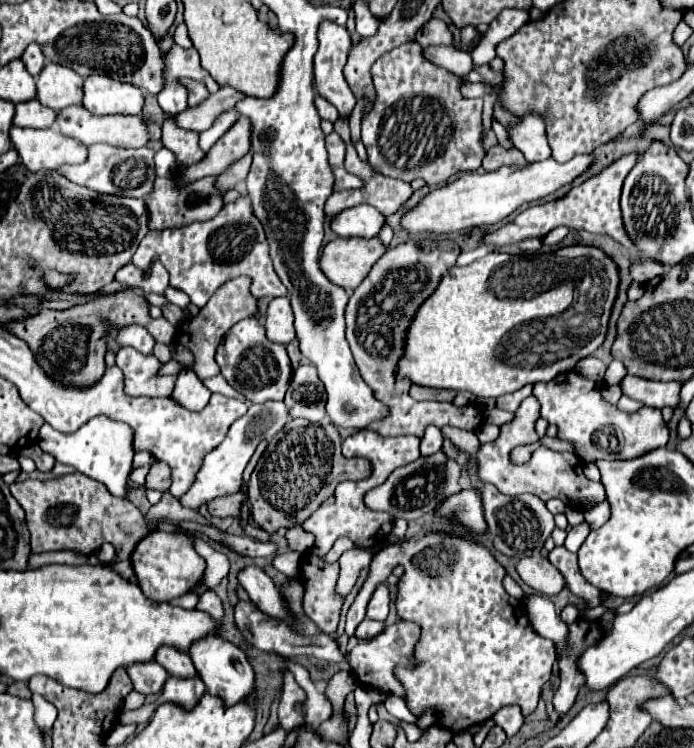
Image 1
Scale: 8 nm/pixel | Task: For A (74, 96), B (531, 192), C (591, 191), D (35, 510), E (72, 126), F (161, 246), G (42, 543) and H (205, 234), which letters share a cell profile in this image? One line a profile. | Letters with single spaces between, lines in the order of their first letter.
A
B
C
D G
E
F H

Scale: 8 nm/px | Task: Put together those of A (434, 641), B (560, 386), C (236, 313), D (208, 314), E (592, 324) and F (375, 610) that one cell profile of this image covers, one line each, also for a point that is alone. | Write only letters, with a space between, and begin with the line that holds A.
A
B
C D
E
F

